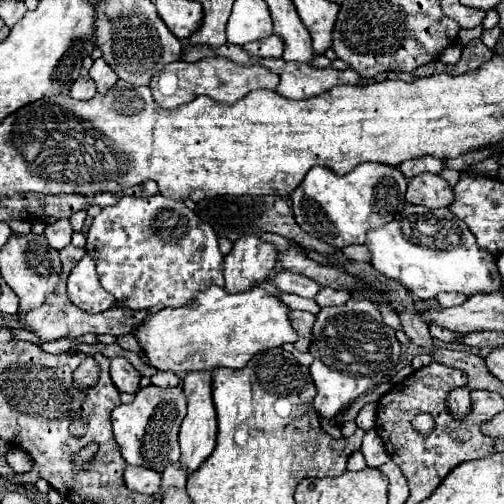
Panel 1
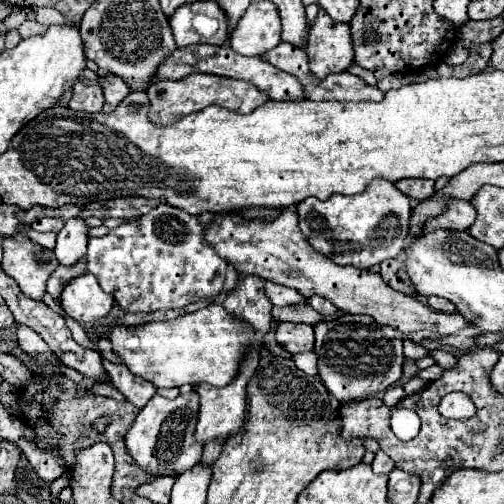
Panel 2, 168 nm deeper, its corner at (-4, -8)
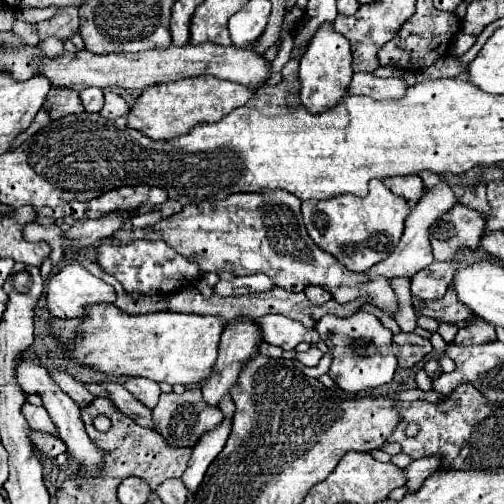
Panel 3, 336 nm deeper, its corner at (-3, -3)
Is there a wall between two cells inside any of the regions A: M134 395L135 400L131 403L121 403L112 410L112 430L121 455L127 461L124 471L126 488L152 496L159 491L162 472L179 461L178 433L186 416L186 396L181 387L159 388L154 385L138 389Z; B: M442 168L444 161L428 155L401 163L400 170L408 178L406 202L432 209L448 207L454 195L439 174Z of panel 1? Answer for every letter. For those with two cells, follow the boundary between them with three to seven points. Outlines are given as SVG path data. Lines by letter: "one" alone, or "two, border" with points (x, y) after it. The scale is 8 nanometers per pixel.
A: two, border (127, 464), (131, 463), (133, 465), (149, 467), (161, 473)
B: two, border (438, 174), (425, 171), (417, 173), (408, 179)

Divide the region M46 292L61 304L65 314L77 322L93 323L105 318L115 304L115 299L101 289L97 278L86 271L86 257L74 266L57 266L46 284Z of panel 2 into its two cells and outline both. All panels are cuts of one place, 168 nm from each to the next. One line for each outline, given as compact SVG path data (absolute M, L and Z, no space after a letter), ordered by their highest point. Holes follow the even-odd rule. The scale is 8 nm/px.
M86 257L79 259L79 262L75 263L74 266L57 266L56 271L54 271L49 280L47 280L46 292L49 292L51 297L58 301L62 288L65 288L65 285L73 280L73 278L83 275L85 271Z
M85 271L62 288L58 302L65 314L73 320L93 323L109 314L115 299L101 289L93 274Z

